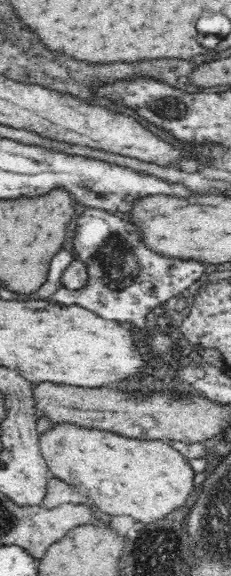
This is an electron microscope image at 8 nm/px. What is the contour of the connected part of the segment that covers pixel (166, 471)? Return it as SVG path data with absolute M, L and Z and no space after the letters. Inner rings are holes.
M58 422L38 435L38 450L44 459L49 476L58 478L81 490L88 504L95 504L102 512L112 516L134 516L142 522L154 522L170 510L184 506L192 492L192 470L182 456L164 442L126 438L110 430L84 428L70 422Z

